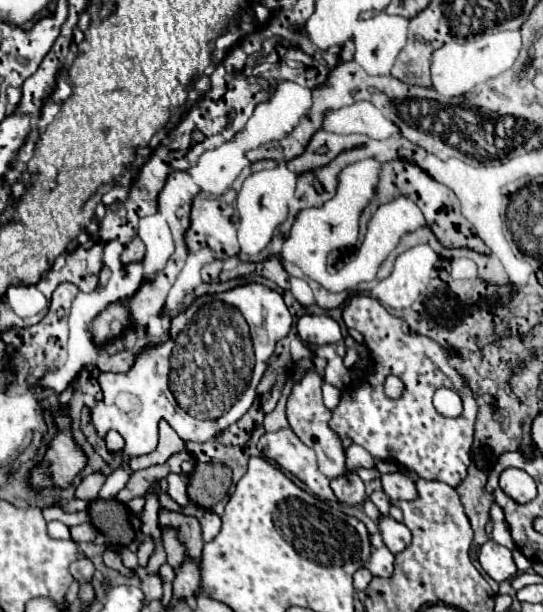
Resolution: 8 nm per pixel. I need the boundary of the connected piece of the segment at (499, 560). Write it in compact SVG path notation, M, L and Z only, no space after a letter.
M489 540L487 544L481 546L479 550L479 562L481 568L495 580L495 582L503 582L503 580L511 580L517 576L517 566L513 562L511 550L499 546L497 542Z

